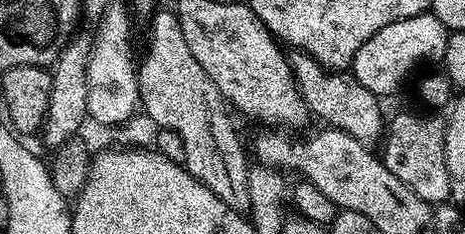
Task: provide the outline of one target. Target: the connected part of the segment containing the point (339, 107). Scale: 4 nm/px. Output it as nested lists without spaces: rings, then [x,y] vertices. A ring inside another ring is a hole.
[[[293,50],[290,62],[302,101],[315,118],[317,115],[321,119],[321,124],[354,137],[354,141],[364,147],[372,147],[381,142],[386,130],[386,115],[380,112],[381,100],[370,89],[366,89],[366,85],[362,85],[343,70],[321,67],[320,63],[314,61],[314,57],[310,57],[305,51]]]

